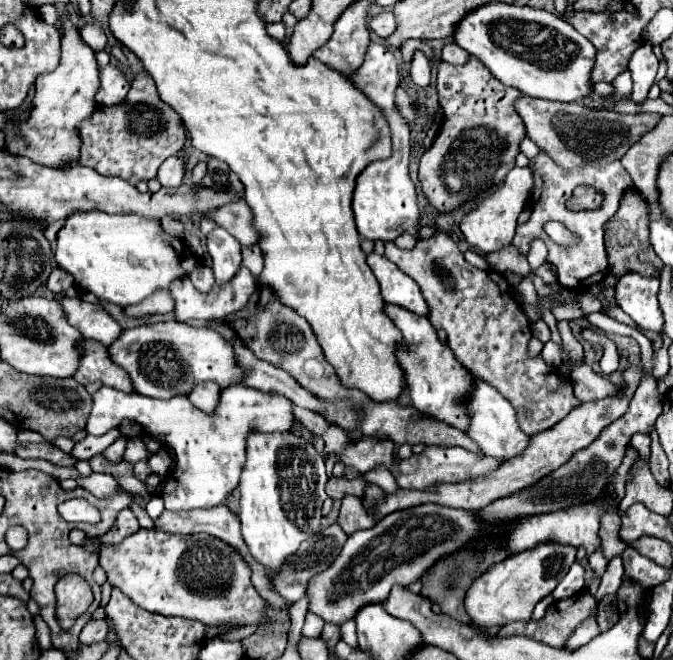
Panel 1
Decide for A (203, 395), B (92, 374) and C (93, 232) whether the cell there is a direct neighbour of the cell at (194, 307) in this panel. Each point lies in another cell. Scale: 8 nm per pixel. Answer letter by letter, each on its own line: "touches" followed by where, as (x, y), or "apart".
A: apart
B: apart
C: touches (176, 279)

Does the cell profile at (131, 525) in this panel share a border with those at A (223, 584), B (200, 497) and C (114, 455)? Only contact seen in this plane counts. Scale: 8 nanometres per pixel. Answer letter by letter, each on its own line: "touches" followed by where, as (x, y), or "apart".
A: touches (122, 539)
B: apart
C: apart

